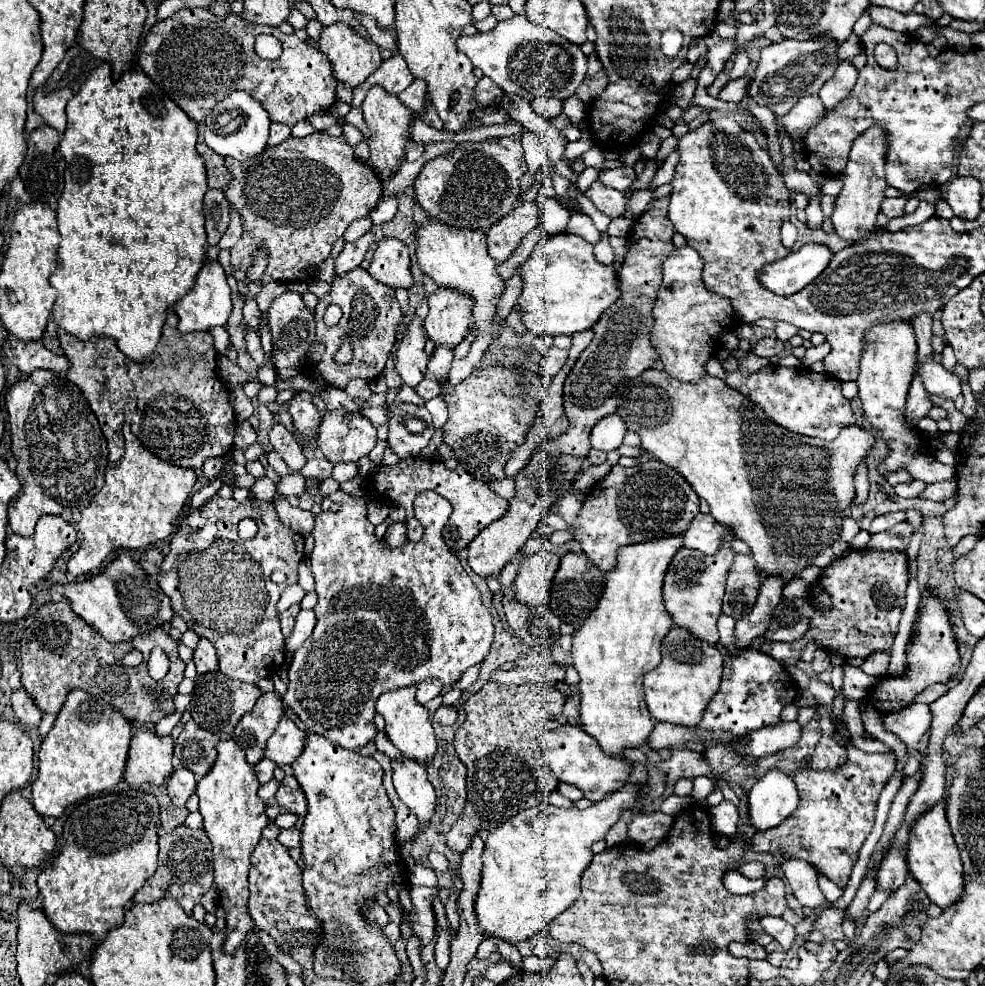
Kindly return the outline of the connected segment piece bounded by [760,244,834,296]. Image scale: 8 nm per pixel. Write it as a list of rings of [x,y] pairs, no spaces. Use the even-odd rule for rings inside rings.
[[[804,244],[790,256],[764,266],[760,282],[780,296],[796,294],[828,266],[832,256],[832,250],[824,244]]]

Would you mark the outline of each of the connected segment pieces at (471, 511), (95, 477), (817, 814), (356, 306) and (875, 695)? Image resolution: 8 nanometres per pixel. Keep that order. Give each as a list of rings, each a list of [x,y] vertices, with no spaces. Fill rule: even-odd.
[[[404,458],[394,466],[382,466],[372,480],[368,482],[370,492],[376,496],[384,496],[388,500],[392,500],[394,504],[400,504],[406,508],[406,522],[408,522],[408,540],[418,542],[422,538],[422,526],[420,522],[414,518],[414,510],[412,510],[412,502],[414,498],[424,492],[424,490],[436,490],[438,494],[442,494],[454,508],[448,524],[444,526],[444,540],[452,550],[462,550],[466,548],[472,538],[476,538],[480,534],[480,530],[484,530],[488,524],[492,524],[494,520],[502,518],[508,512],[510,502],[504,500],[502,496],[498,496],[494,490],[490,490],[488,484],[472,478],[462,466],[458,466],[456,470],[448,470],[444,466],[442,460],[424,460],[424,458]]]
[[[36,370],[26,380],[14,384],[6,392],[6,410],[10,422],[10,438],[12,438],[12,452],[18,460],[16,476],[22,484],[20,494],[16,496],[14,504],[10,504],[8,526],[14,534],[32,536],[34,526],[40,516],[56,514],[62,516],[72,508],[72,516],[76,508],[84,510],[94,496],[100,492],[104,484],[104,472],[108,466],[108,446],[106,438],[98,426],[96,414],[90,410],[84,394],[76,384],[66,380],[62,374],[50,370]]]
[[[848,744],[846,750],[846,764],[834,770],[798,770],[794,778],[800,804],[794,814],[784,824],[772,830],[759,831],[752,838],[752,848],[756,852],[772,852],[776,864],[782,864],[788,858],[802,858],[842,890],[850,880],[850,872],[858,860],[858,850],[872,830],[878,796],[886,782],[894,776],[896,768],[892,752],[868,754],[852,744]]]
[[[356,268],[342,276],[336,276],[330,292],[324,294],[316,306],[316,342],[324,344],[324,354],[318,362],[308,364],[306,368],[308,376],[312,380],[332,384],[336,388],[346,388],[346,384],[356,378],[364,378],[368,382],[376,380],[380,372],[386,368],[386,360],[390,358],[390,352],[402,322],[404,322],[404,312],[400,310],[400,304],[390,286],[372,278],[364,268]],[[328,304],[338,304],[344,312],[336,326],[326,326],[322,320]],[[342,336],[350,338],[352,352],[354,352],[354,358],[348,364],[336,364],[332,360],[332,356],[340,350]]]
[[[932,588],[922,592],[920,598],[920,608],[914,620],[916,626],[916,634],[912,636],[912,640],[906,646],[906,658],[908,658],[908,666],[904,674],[898,676],[884,676],[878,678],[878,682],[870,688],[866,702],[880,714],[896,714],[900,712],[904,706],[912,704],[914,698],[928,686],[936,684],[936,682],[952,682],[956,680],[958,672],[960,672],[960,652],[958,652],[958,640],[954,636],[954,626],[950,620],[950,610],[946,606],[946,602],[942,602]]]

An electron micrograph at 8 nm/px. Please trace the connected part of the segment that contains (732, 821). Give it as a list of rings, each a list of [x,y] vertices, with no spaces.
[[[720,802],[718,806],[710,808],[710,818],[718,834],[732,836],[738,826],[738,808],[730,802]]]

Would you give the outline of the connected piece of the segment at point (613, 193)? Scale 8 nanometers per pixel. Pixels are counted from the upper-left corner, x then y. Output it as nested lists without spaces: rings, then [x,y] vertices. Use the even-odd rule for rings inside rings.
[[[594,182],[584,194],[592,200],[592,204],[600,212],[604,212],[610,218],[618,218],[626,212],[626,196],[614,188],[608,188],[600,182]]]

